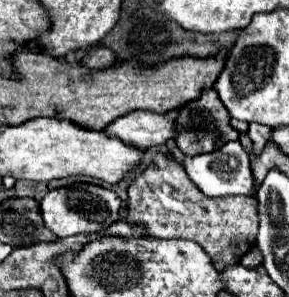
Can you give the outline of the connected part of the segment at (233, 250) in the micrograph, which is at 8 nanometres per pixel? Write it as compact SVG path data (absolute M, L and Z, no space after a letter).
M158 153L154 157L154 163L128 187L126 219L130 223L144 223L152 237L196 241L212 257L218 271L226 269L228 265L240 263L242 255L256 245L260 223L254 197L204 197L200 189L192 185L192 181L184 173L184 167L162 153Z

